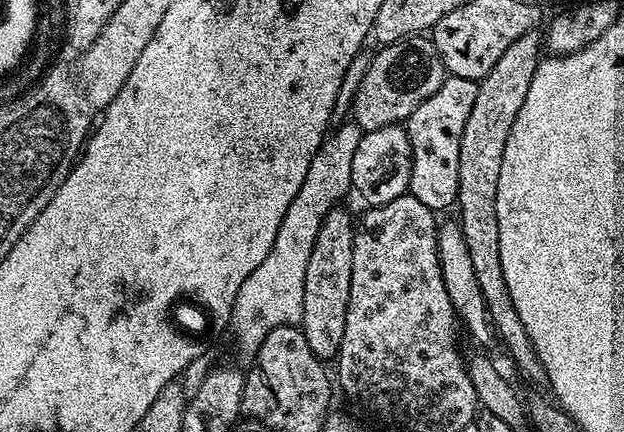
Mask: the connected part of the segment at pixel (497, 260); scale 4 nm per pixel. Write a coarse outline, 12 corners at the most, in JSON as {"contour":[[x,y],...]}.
{"contour":[[526,31],[478,82],[458,151],[458,224],[517,374],[547,370],[498,252],[498,171],[542,60]]}

